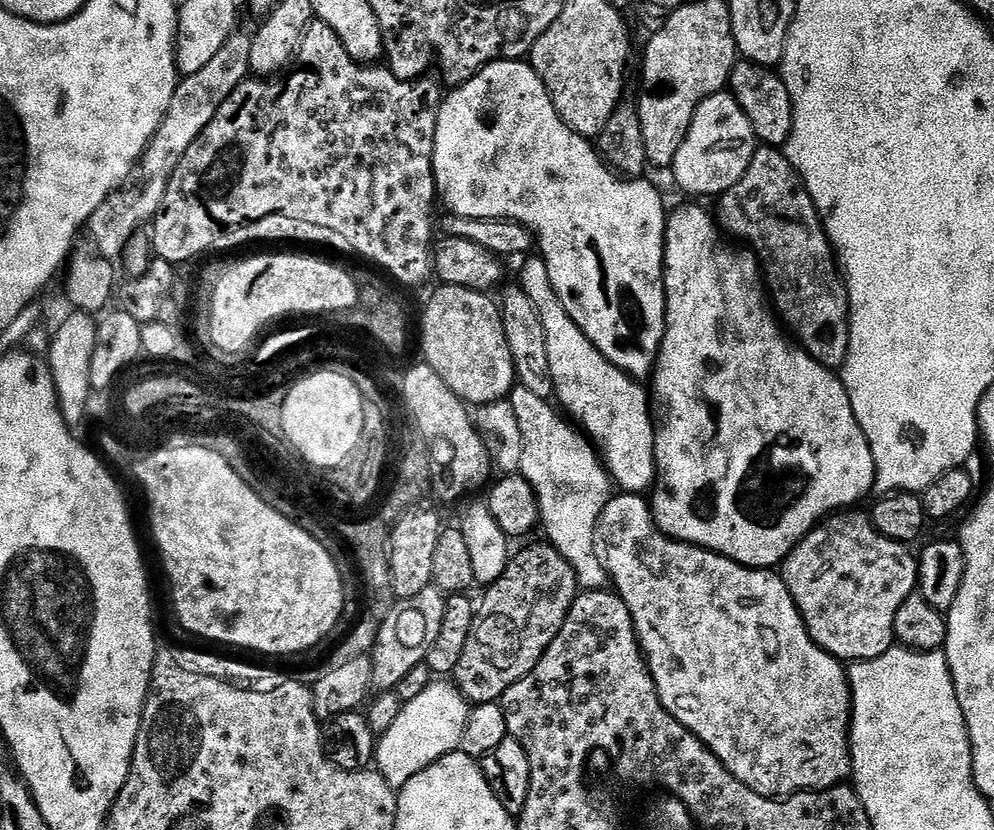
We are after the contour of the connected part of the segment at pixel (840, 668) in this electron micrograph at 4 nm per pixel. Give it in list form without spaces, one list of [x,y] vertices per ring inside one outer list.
[[[609,511],[606,516],[606,526],[608,522],[608,554],[604,560],[605,570],[611,580],[611,587],[626,602],[626,606],[632,615],[632,621],[636,627],[636,636],[640,639],[640,648],[644,651],[644,659],[648,661],[648,669],[652,672],[652,677],[656,683],[656,689],[660,695],[662,706],[670,715],[682,726],[686,726],[686,730],[690,730],[698,739],[709,748],[716,757],[726,766],[726,770],[730,770],[730,774],[734,774],[734,778],[738,778],[738,782],[742,782],[746,786],[750,786],[750,790],[754,790],[754,794],[762,794],[773,798],[787,798],[795,796],[798,792],[823,792],[829,788],[843,785],[845,781],[852,775],[852,741],[850,739],[850,729],[852,727],[852,688],[848,685],[848,674],[845,665],[836,657],[831,656],[826,650],[822,650],[815,642],[812,641],[812,635],[808,632],[808,628],[804,625],[802,614],[798,610],[798,606],[794,602],[794,598],[790,594],[790,590],[786,586],[783,575],[779,571],[769,570],[767,568],[747,568],[745,564],[734,562],[730,558],[720,556],[716,552],[710,552],[706,548],[698,548],[694,544],[683,544],[680,540],[674,540],[671,536],[667,536],[663,530],[657,526],[655,518],[652,517],[651,511],[644,512],[613,512]]]

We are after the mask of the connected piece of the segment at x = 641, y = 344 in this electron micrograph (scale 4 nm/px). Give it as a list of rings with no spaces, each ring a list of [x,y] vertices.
[[[496,60],[492,64],[486,65],[481,72],[474,78],[470,78],[466,83],[459,85],[455,89],[456,92],[456,120],[448,120],[441,118],[437,122],[437,138],[434,142],[434,154],[432,155],[432,173],[436,179],[436,190],[439,199],[444,200],[444,204],[448,207],[447,211],[454,216],[462,218],[482,218],[486,220],[509,220],[514,223],[524,224],[530,229],[535,236],[535,247],[538,249],[538,255],[546,262],[546,274],[550,274],[550,286],[554,286],[554,294],[558,294],[558,298],[562,302],[562,306],[566,306],[566,314],[570,314],[570,318],[574,318],[574,322],[582,330],[582,334],[586,334],[586,338],[590,338],[590,342],[594,342],[594,346],[600,353],[605,356],[610,363],[618,366],[623,372],[628,373],[633,378],[645,378],[653,375],[656,366],[656,355],[660,352],[662,346],[662,338],[664,337],[664,319],[666,318],[666,298],[664,297],[664,226],[666,223],[666,215],[664,216],[664,200],[660,197],[660,192],[654,185],[648,181],[648,178],[629,179],[623,175],[617,174],[605,163],[603,157],[597,151],[597,145],[591,139],[579,136],[574,130],[566,126],[562,118],[558,116],[558,112],[554,108],[554,102],[548,93],[546,86],[542,82],[542,78],[538,78],[538,74],[531,66],[531,63],[524,60]]]

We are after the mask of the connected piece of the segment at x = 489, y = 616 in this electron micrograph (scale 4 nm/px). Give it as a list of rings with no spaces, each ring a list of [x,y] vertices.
[[[549,542],[534,544],[511,557],[504,574],[485,589],[454,683],[473,705],[498,702],[510,686],[538,664],[569,616],[580,589],[569,562]]]

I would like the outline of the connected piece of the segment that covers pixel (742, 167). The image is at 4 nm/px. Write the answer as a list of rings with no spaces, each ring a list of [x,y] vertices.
[[[723,90],[706,98],[694,110],[689,133],[673,160],[670,175],[676,179],[682,191],[692,196],[719,198],[734,187],[742,174],[746,174],[757,147],[758,141],[754,126],[750,126],[750,118],[746,118],[731,91]]]

